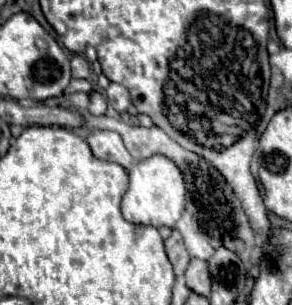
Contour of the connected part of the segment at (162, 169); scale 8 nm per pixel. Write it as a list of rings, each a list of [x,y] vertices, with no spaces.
[[[155,155],[135,163],[129,169],[129,189],[123,195],[121,211],[123,211],[123,217],[131,223],[153,225],[153,227],[161,227],[161,225],[175,227],[175,223],[179,221],[185,209],[185,195],[187,195],[185,179],[179,167],[171,159],[163,155]]]

